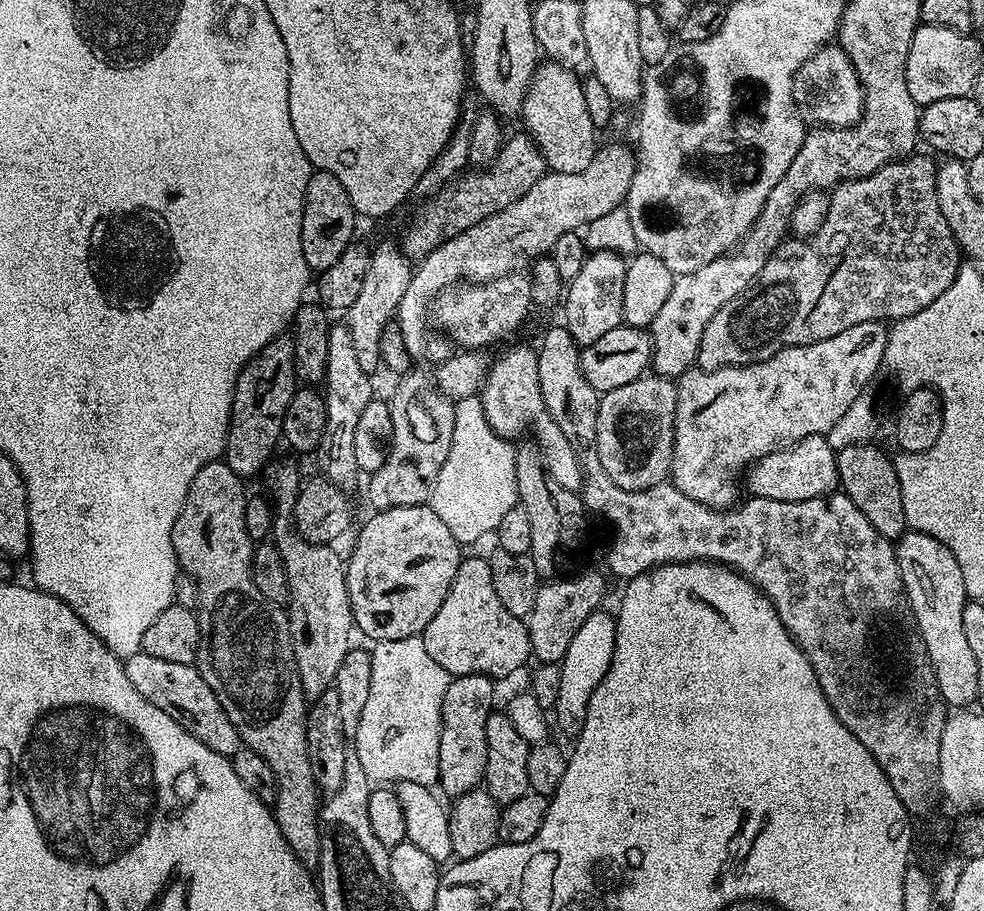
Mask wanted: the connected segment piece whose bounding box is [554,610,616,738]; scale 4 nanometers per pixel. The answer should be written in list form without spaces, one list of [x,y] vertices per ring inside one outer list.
[[[597,610],[592,612],[582,626],[578,626],[578,634],[570,641],[570,650],[566,650],[560,661],[562,670],[562,686],[559,687],[558,702],[554,709],[554,724],[561,728],[569,738],[580,735],[586,722],[586,710],[590,706],[590,694],[598,690],[598,682],[610,670],[610,662],[616,645],[616,617],[610,611]]]

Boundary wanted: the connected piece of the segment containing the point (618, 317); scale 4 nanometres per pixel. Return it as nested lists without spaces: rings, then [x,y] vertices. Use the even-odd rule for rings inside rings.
[[[593,252],[588,255],[582,270],[573,280],[567,281],[566,291],[562,297],[564,308],[563,327],[576,339],[577,345],[593,344],[602,338],[602,334],[610,334],[610,330],[621,327],[622,314],[622,282],[626,282],[628,269],[625,257],[619,252]]]

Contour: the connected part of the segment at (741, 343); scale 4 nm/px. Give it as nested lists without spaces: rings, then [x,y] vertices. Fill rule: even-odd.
[[[913,154],[903,160],[884,164],[874,174],[860,176],[857,180],[845,180],[835,185],[828,202],[828,213],[824,216],[824,223],[807,238],[788,238],[777,246],[775,252],[769,256],[766,266],[762,266],[760,275],[753,282],[748,291],[738,298],[726,302],[706,322],[706,330],[702,334],[700,349],[696,355],[696,364],[706,372],[713,372],[719,368],[738,368],[742,364],[758,364],[762,360],[769,360],[784,348],[813,344],[826,338],[834,338],[842,334],[842,330],[850,330],[850,326],[858,326],[858,322],[895,322],[906,318],[910,314],[918,314],[918,310],[926,310],[934,298],[938,298],[954,282],[962,263],[962,253],[957,244],[946,218],[942,218],[942,210],[936,201],[936,168],[926,157]]]

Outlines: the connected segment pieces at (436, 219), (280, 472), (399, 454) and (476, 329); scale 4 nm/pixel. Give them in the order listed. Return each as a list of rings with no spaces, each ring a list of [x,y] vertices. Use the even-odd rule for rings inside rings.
[[[527,134],[509,135],[505,139],[500,153],[497,154],[496,160],[488,165],[486,170],[472,170],[461,175],[455,181],[454,186],[440,188],[433,195],[436,196],[433,200],[426,201],[417,210],[416,217],[409,222],[408,229],[404,232],[404,240],[402,239],[404,255],[412,262],[424,260],[438,245],[462,234],[462,230],[470,230],[470,226],[506,210],[506,206],[518,202],[518,198],[522,198],[522,194],[526,194],[526,190],[530,190],[530,186],[534,186],[534,182],[542,179],[545,171],[544,156],[531,136]]]
[[[269,463],[266,468],[268,484],[272,487],[271,499],[274,501],[270,532],[273,537],[276,535],[274,543],[280,551],[280,562],[288,579],[286,619],[288,633],[292,636],[292,659],[305,693],[319,694],[329,691],[335,685],[338,665],[342,658],[346,658],[350,647],[348,635],[354,632],[344,577],[346,564],[342,556],[335,552],[335,547],[312,544],[294,531],[291,514],[296,509],[302,475],[292,464],[276,463]]]
[[[409,370],[399,377],[396,389],[390,395],[390,422],[392,423],[392,445],[386,454],[386,462],[378,466],[378,470],[367,477],[368,500],[376,510],[401,508],[415,504],[427,505],[432,495],[432,487],[438,478],[438,470],[442,470],[442,462],[446,462],[446,454],[450,454],[450,446],[454,438],[455,403],[444,396],[436,387],[435,379],[424,372]]]
[[[523,271],[510,272],[506,276],[500,276],[496,280],[490,280],[486,284],[465,283],[463,286],[445,290],[436,297],[430,308],[430,320],[437,324],[454,343],[460,344],[464,350],[484,350],[487,344],[496,344],[499,340],[507,338],[511,332],[516,332],[524,324],[528,311],[534,308],[530,298],[530,282]]]

